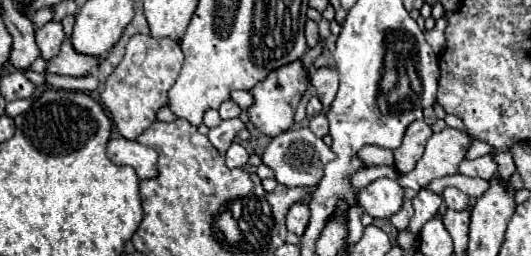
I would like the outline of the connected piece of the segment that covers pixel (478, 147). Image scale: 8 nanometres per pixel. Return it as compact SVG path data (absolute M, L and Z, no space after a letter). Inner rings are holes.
M472 140L470 148L468 148L468 152L466 152L466 158L468 158L468 160L474 160L474 158L478 158L478 156L484 156L484 154L490 154L490 152L492 152L492 148L490 148L486 142Z

